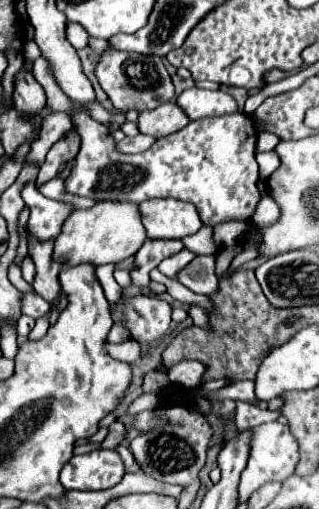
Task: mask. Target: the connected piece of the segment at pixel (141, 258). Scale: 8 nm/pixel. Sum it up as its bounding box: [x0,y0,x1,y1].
[122,239,182,297]

